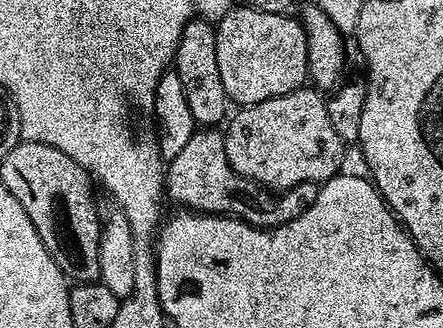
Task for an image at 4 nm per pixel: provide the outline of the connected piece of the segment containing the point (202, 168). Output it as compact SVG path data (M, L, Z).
M211 126L200 127L188 140L178 145L177 151L179 153L169 160L165 168L165 196L170 203L172 200L173 203L180 204L178 207L183 210L213 216L233 216L255 228L276 228L285 222L293 222L293 218L305 214L305 210L313 206L320 190L320 185L313 182L301 182L276 194L274 191L262 188L259 184L254 184L252 180L246 180L244 176L237 174L237 170L233 170L233 166L229 166L229 158L225 158L223 132Z

